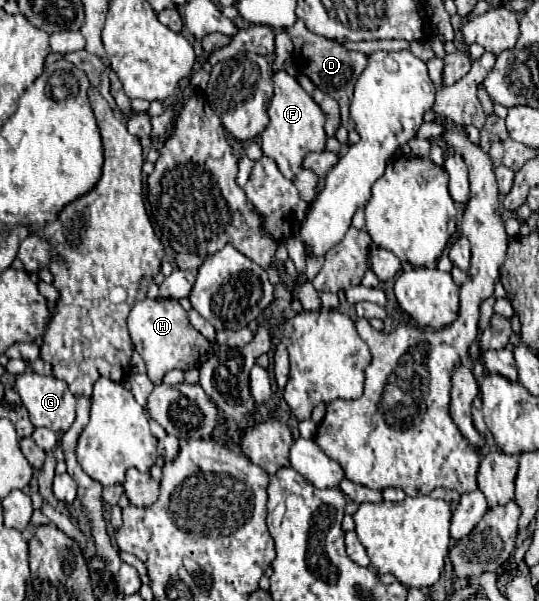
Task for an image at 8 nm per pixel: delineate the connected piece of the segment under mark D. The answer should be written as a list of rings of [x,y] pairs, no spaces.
[[[299,19],[293,27],[287,29],[289,35],[291,35],[291,41],[295,45],[295,51],[293,51],[293,61],[297,65],[297,69],[303,73],[305,69],[305,75],[323,91],[323,93],[329,93],[341,107],[341,125],[351,131],[355,125],[349,117],[349,101],[353,97],[353,87],[359,79],[359,75],[365,71],[365,65],[367,65],[367,55],[365,53],[359,53],[359,51],[349,51],[345,49],[343,45],[339,45],[337,41],[329,41],[327,37],[321,37],[313,31],[309,31],[305,27],[305,23]]]

